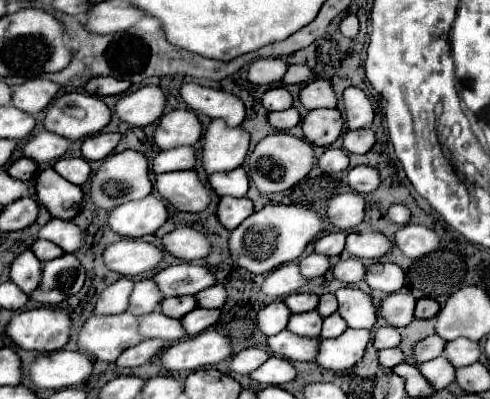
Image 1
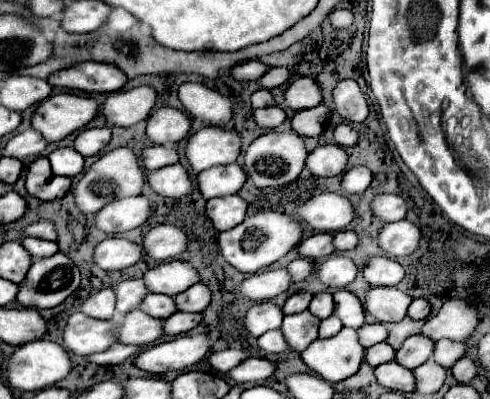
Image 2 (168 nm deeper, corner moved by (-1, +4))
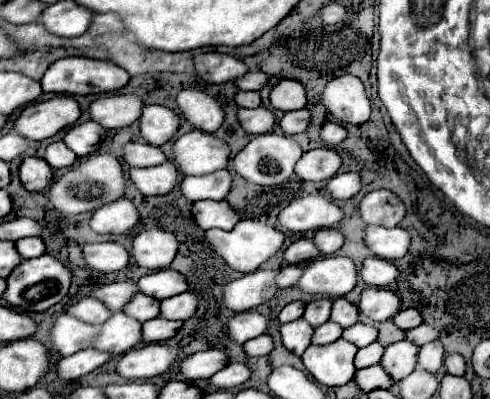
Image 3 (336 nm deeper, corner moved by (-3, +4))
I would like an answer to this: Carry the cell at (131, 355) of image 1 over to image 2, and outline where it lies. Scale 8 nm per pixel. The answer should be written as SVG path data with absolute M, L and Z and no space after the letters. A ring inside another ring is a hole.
M113 344L109 350L105 352L97 352L87 356L89 362L93 364L101 364L101 366L115 366L115 364L123 364L125 360L133 358L137 352L141 350L141 346L127 346L127 344Z

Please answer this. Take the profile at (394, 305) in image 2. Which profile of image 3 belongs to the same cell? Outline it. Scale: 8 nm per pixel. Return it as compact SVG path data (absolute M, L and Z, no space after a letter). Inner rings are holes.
M367 288L361 294L361 302L357 308L365 318L373 322L383 322L393 318L399 312L399 298L389 290Z

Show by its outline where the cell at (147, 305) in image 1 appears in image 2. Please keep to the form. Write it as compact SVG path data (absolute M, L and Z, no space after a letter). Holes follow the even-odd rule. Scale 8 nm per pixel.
M141 278L123 280L115 286L115 290L117 290L117 314L127 314L127 312L139 308L143 298L149 294L149 290Z

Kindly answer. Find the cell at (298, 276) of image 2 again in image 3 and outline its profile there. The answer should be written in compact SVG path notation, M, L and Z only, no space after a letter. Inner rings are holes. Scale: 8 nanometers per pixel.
M285 266L279 270L277 274L277 286L279 288L289 288L289 286L295 286L297 280L301 278L303 274L303 268L301 266Z

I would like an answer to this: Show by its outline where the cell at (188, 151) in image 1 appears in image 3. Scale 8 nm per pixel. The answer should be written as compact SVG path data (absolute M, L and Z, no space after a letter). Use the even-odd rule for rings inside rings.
M129 142L123 146L123 160L131 168L149 168L149 166L159 166L159 164L167 162L167 156L157 146Z

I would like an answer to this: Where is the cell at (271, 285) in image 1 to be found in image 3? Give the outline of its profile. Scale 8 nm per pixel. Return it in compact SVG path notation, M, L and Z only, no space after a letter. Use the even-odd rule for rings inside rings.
M255 270L251 274L227 282L223 286L223 302L233 312L247 312L273 298L275 292L277 292L275 272Z

